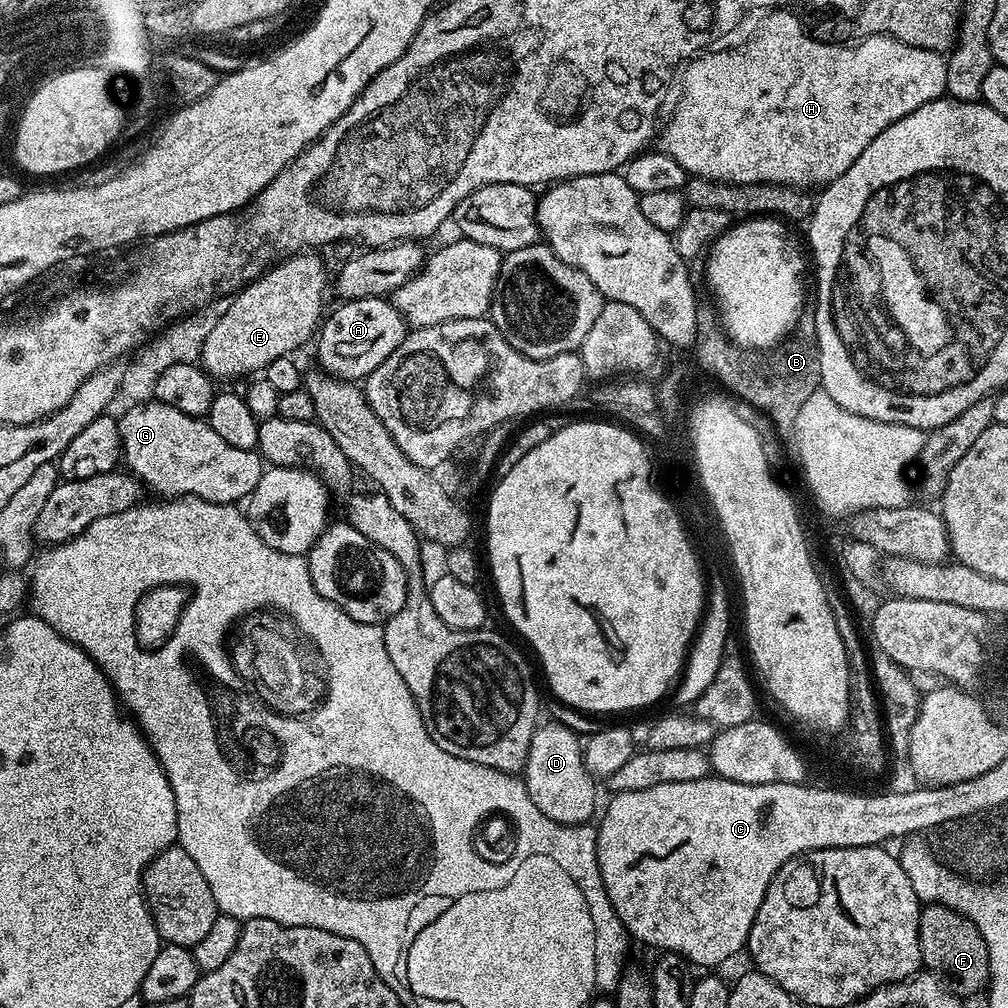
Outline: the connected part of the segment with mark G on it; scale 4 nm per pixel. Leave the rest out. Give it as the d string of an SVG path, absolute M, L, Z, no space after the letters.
M169 404L136 405L126 410L118 423L123 467L154 491L172 492L168 494L176 498L196 496L212 504L236 504L251 496L266 467L259 451L230 446L201 417L182 414L182 410L174 410Z

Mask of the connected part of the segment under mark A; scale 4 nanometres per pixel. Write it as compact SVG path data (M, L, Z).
M371 296L370 298L358 298L337 303L337 308L325 315L315 337L316 360L321 369L329 376L337 376L340 380L353 382L363 381L375 368L382 366L394 350L398 350L400 343L408 337L410 325L404 321L404 315L393 306L391 299L383 296Z

